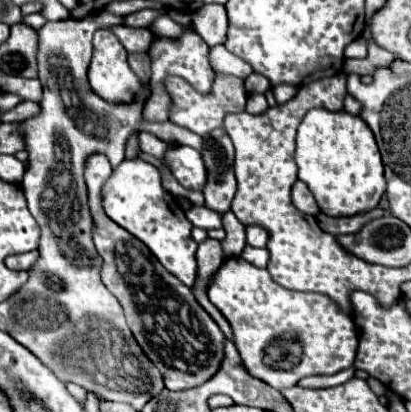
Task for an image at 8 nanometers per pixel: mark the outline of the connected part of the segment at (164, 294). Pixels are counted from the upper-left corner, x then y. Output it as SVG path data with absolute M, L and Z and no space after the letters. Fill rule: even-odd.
M96 154L96 156L92 156L92 160L88 160L88 164L86 164L86 184L88 184L90 212L92 212L92 218L96 222L94 244L96 244L96 250L100 252L100 256L104 258L102 282L106 284L106 288L110 288L110 292L122 304L128 326L130 326L134 338L142 344L142 350L148 354L148 358L162 372L166 388L168 390L186 390L186 388L194 388L198 384L204 384L222 366L226 336L222 334L218 324L212 320L212 316L194 300L192 290L188 286L180 284L180 280L176 280L176 276L166 272L166 268L160 266L160 262L152 256L152 252L140 240L136 240L132 234L128 234L124 228L120 228L114 220L110 220L106 216L106 212L102 208L102 186L106 184L110 174L112 174L112 168L110 168L106 156Z

